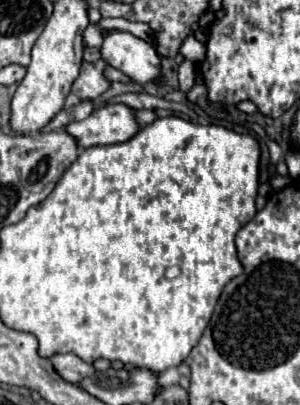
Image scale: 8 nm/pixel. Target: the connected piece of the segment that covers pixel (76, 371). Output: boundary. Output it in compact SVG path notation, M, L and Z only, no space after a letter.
M53 354L49 358L53 370L67 382L77 384L79 380L83 380L85 376L95 374L95 368L87 362L83 362L79 356L75 354Z

